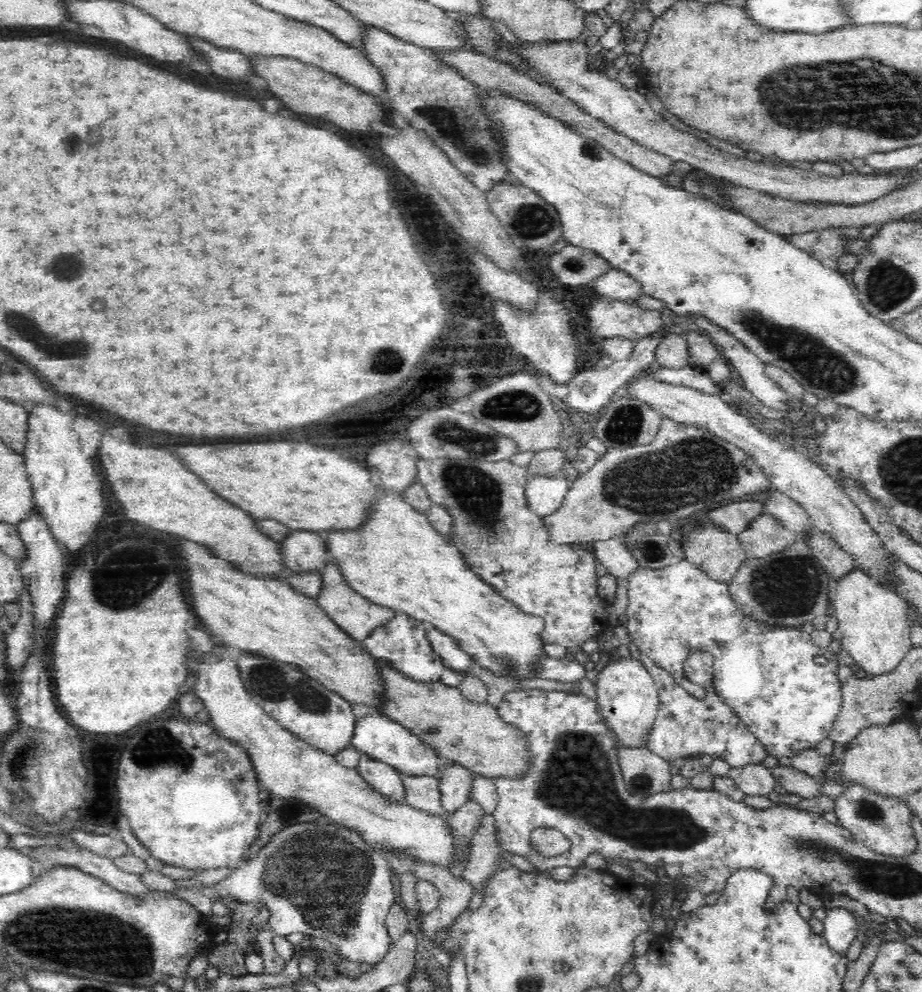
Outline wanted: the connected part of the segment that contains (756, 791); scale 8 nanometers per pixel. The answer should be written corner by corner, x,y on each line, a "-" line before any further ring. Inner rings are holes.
750,763
743,767
731,767
728,771
746,796
768,797
776,784
771,770
762,763

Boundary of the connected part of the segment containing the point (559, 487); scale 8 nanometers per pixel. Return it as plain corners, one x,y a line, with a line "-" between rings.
557,476
528,477
525,496
527,507
536,516
548,516
562,504
566,491
570,488
568,478

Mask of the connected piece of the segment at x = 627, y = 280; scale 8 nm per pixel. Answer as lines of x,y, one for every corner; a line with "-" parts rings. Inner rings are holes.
614,268
607,270
602,276
593,280
592,285
602,298
610,301
634,302
643,295
641,284
638,281

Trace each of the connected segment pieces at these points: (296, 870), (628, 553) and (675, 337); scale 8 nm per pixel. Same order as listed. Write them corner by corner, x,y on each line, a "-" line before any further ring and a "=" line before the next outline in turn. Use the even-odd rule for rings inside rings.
320,820
318,824
298,824
288,826
274,836
258,854
249,851
238,867
218,884
202,890
182,889
175,893
194,905
202,915
211,916
212,904
226,898
238,901
250,901
266,906
270,912
268,928
273,934
286,936
293,932
308,934
311,937
328,940
340,956
352,962
378,964
388,954
392,946
392,937
388,932
385,920
388,909
394,899
392,890
392,866
380,852
368,846
357,832
343,826
328,824
=
621,538
594,542
594,546
597,561
615,578
629,579
640,567
632,549
=
676,330
668,332
655,350
655,367
682,368
690,364
684,334

